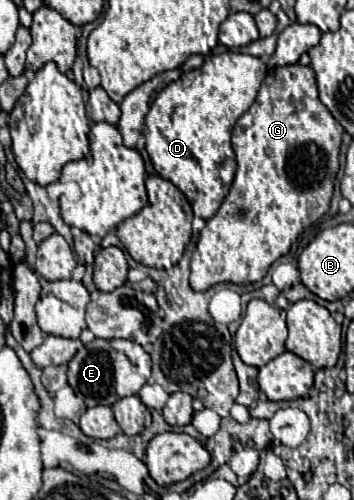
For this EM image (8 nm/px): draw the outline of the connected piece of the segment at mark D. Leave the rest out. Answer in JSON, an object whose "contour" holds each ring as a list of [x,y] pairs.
{"contour":[[[222,52],[210,56],[200,68],[170,82],[152,102],[146,116],[146,152],[154,170],[176,184],[188,198],[196,216],[208,220],[226,198],[236,172],[230,144],[232,126],[252,106],[266,76],[266,64],[250,54]]]}

